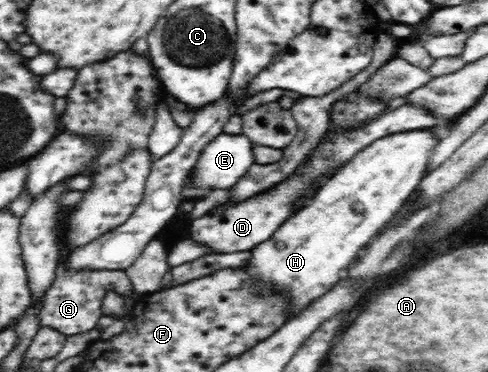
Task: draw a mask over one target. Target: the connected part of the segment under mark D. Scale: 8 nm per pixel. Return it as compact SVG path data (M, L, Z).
M405 103L390 112L383 113L380 118L370 121L362 128L332 132L332 134L328 134L324 143L313 150L308 161L304 161L301 166L298 166L294 173L270 189L250 196L246 200L217 205L205 216L191 221L187 225L183 237L189 237L194 242L210 246L216 254L250 251L256 244L268 240L286 219L292 217L300 209L299 204L303 202L304 198L312 191L318 190L322 177L332 176L338 172L339 168L354 158L357 152L374 143L377 138L384 138L386 135L394 135L399 132L428 129L432 126L446 124L450 120L436 117L422 106Z

